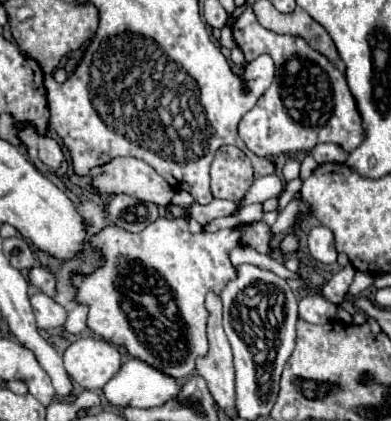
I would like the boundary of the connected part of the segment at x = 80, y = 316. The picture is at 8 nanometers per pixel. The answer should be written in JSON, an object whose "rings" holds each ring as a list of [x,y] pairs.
{"rings":[[[78,305],[78,311],[70,311],[68,313],[68,319],[66,319],[66,329],[70,331],[70,333],[74,333],[74,335],[78,335],[80,331],[84,331],[86,329],[86,315],[88,315],[88,311],[86,311],[86,305]]]}

